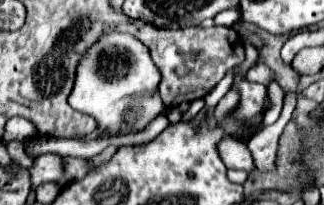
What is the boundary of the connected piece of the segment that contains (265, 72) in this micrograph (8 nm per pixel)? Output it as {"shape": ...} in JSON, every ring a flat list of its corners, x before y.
{"shape":[[262,63,254,65,254,67,248,71,248,81,258,81,258,83,262,83,262,85,268,85,268,81,272,81,272,79,274,79,274,77,272,77,270,69,268,69,266,65,262,65]]}

